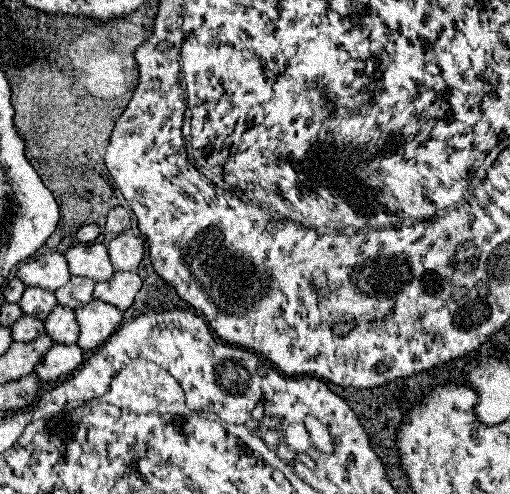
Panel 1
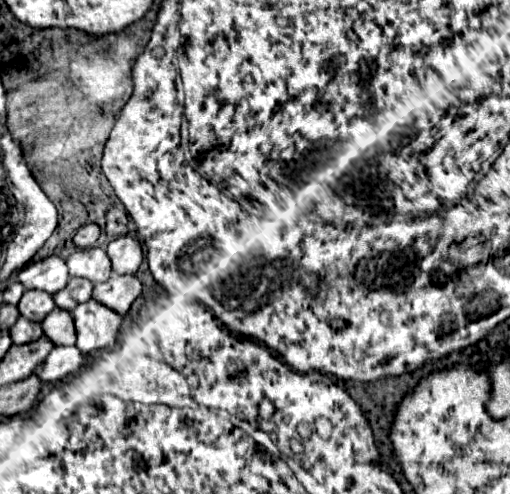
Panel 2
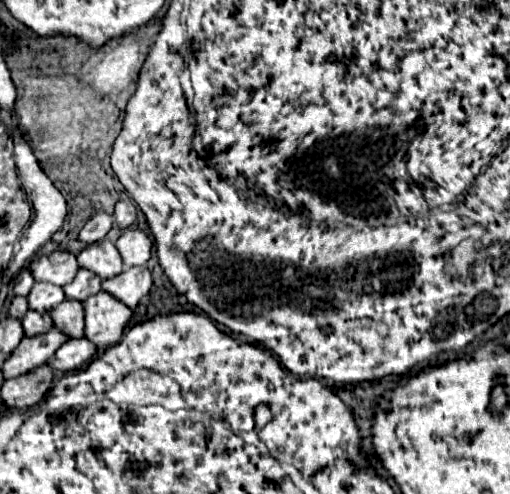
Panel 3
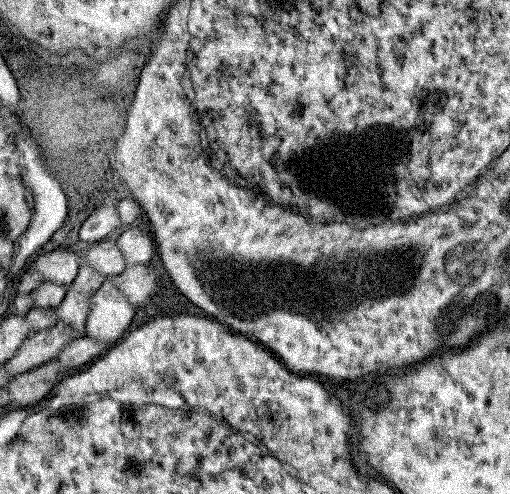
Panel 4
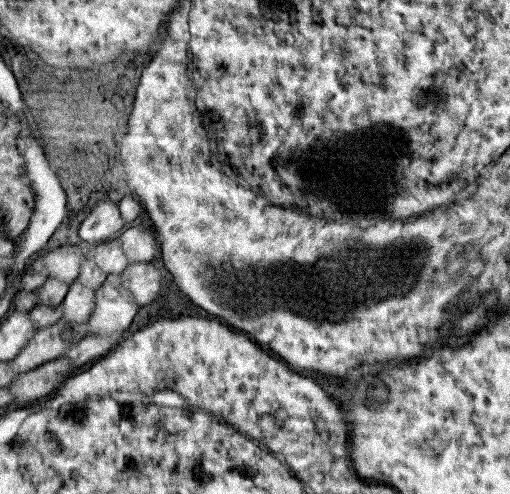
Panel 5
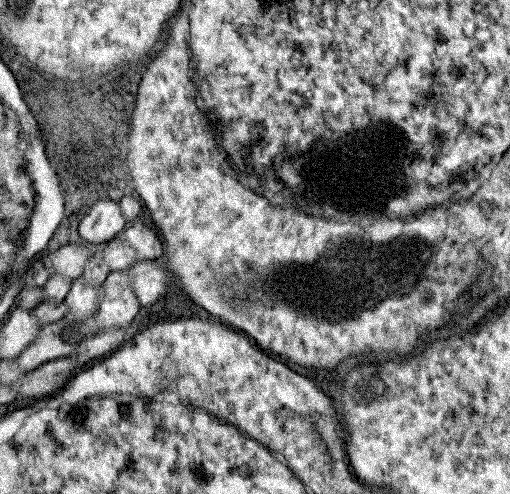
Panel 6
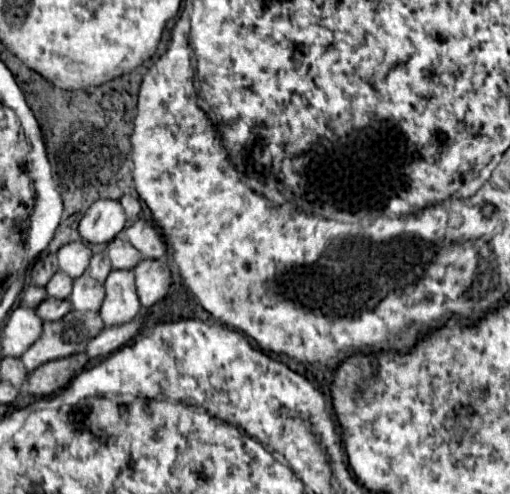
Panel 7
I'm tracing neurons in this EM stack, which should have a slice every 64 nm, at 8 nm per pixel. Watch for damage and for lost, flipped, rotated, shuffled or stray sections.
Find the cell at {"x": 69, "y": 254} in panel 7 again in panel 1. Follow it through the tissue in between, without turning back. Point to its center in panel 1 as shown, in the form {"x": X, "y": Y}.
{"x": 51, "y": 272}

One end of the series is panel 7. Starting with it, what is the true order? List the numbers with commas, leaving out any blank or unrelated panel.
7, 6, 5, 4, 3, 2, 1

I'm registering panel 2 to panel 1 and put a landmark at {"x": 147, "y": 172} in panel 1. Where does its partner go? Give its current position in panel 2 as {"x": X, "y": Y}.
{"x": 141, "y": 177}

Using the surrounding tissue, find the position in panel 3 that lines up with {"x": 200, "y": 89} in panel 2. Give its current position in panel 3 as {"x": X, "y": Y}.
{"x": 206, "y": 84}

